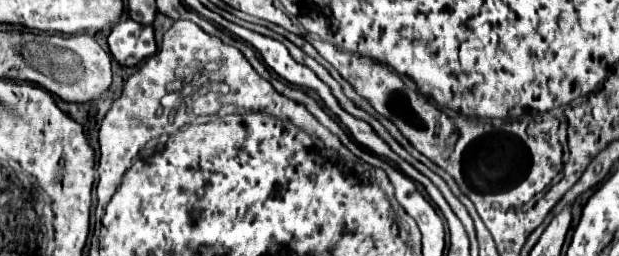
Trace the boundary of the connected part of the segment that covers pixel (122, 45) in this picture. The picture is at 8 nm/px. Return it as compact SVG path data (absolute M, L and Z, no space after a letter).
M133 19L119 21L109 33L109 49L113 57L127 67L137 65L139 61L151 57L157 51L153 39L153 27L135 23Z

